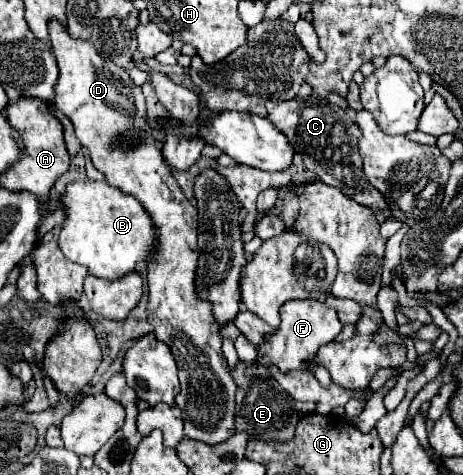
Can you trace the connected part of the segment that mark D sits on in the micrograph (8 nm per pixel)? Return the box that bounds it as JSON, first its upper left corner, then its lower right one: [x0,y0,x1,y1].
[48,20,236,444]

